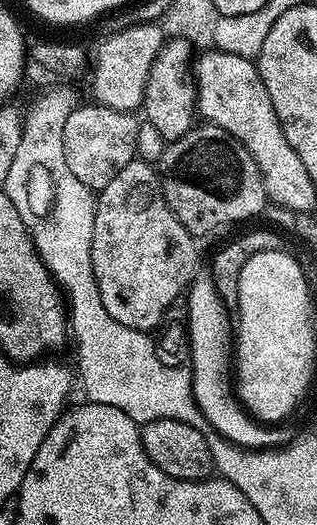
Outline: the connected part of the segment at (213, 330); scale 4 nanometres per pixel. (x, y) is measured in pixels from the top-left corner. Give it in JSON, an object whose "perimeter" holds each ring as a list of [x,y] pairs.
{"perimeter":[[[198,272],[190,281],[187,304],[193,393],[197,397],[197,406],[203,411],[203,415],[228,441],[233,441],[244,448],[284,446],[290,440],[288,424],[281,423],[276,427],[270,427],[268,424],[258,423],[242,408],[238,398],[231,392],[230,378],[229,381],[225,378],[225,352],[228,349],[230,352],[231,349],[231,317],[216,293],[215,283],[212,282],[208,272]]]}

